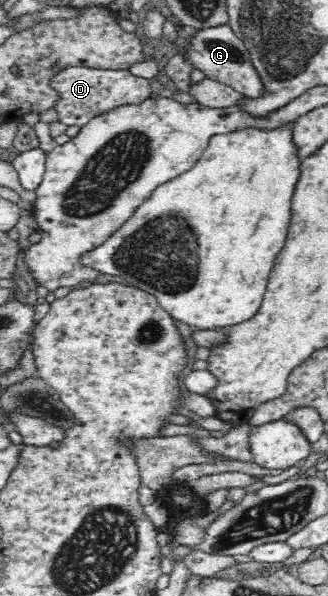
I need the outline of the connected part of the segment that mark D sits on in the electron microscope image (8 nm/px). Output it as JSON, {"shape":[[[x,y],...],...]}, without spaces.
{"shape":[[[67,66],[59,70],[51,80],[51,87],[59,92],[59,100],[53,109],[58,112],[58,120],[67,126],[80,128],[98,114],[115,110],[117,107],[139,104],[151,96],[151,80],[139,78],[129,70],[101,70],[83,66]]]}

